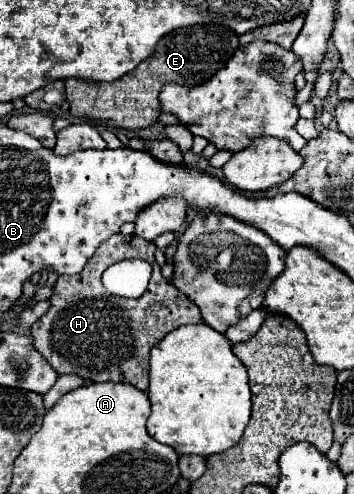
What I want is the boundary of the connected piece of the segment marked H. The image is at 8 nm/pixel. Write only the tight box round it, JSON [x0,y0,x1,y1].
[31,234,201,390]

